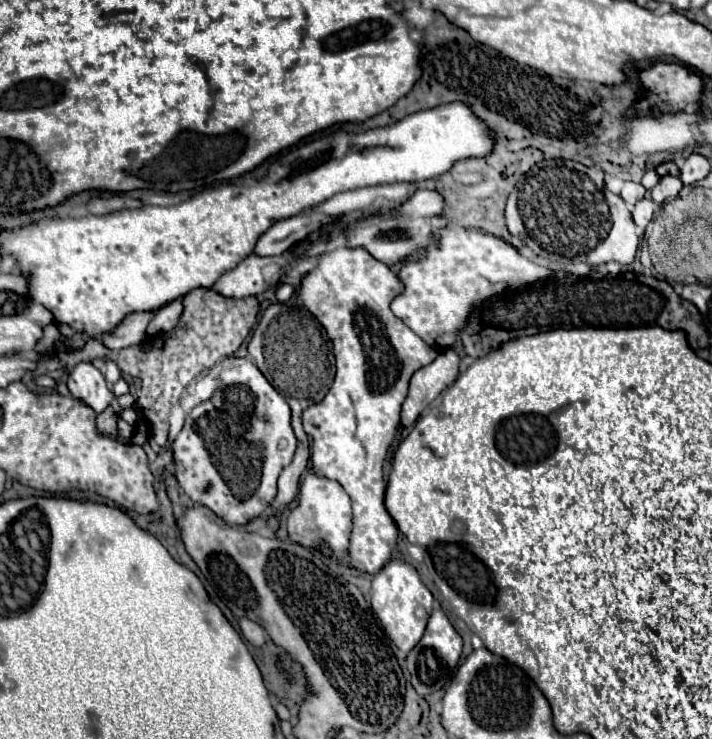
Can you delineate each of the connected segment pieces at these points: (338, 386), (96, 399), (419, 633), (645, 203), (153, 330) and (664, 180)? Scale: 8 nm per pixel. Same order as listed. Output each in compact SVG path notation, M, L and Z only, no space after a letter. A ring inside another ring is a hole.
M339 247L331 253L319 255L317 267L303 277L301 283L301 303L307 307L317 321L325 327L329 339L333 341L333 351L337 359L335 383L317 405L311 405L303 413L305 433L311 437L311 463L313 469L329 479L335 479L349 493L353 503L353 533L351 533L351 565L361 573L377 573L389 559L397 541L397 525L385 509L385 481L383 481L383 461L387 449L393 443L399 429L401 405L407 397L407 387L411 375L429 365L437 351L421 337L417 337L399 317L393 315L389 301L401 291L399 277L381 261L371 257L363 247Z
M77 363L69 373L67 385L71 395L85 401L95 413L101 413L113 403L113 393L109 393L103 373L93 363Z
M393 559L389 561L375 577L373 577L373 587L371 587L371 607L379 621L385 627L385 633L389 639L405 653L409 653L419 639L423 637L427 619L431 615L431 603L433 595L429 589L423 585L417 569L403 561L403 559Z
M649 197L641 199L641 201L633 207L633 219L635 219L635 225L641 227L641 229L645 229L645 227L649 225L649 221L653 219L655 209L657 209L657 205L655 205Z
M181 299L173 301L173 303L165 305L165 307L161 307L161 309L155 313L155 317L151 319L151 323L149 323L149 327L147 327L147 333L149 333L149 335L159 335L159 333L171 331L171 329L177 325L177 321L179 321L181 311L183 311Z
M665 175L665 177L661 177L661 181L651 189L651 199L661 205L661 203L665 203L667 199L677 197L679 191L681 191L681 187L683 187L683 183L681 183L679 177Z

